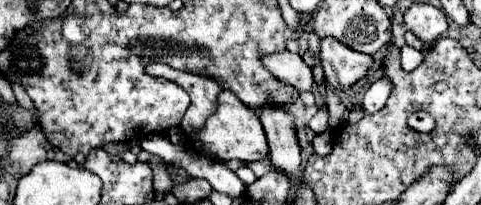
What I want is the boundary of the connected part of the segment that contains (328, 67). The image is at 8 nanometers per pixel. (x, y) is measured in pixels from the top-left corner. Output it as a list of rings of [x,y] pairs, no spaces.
[[[335,38],[321,42],[321,66],[325,82],[337,90],[349,90],[373,66],[373,58],[341,46]]]

